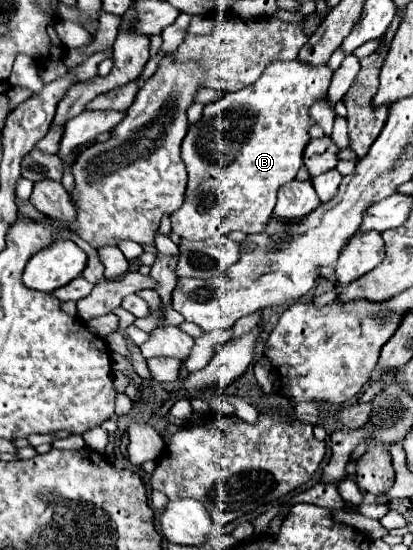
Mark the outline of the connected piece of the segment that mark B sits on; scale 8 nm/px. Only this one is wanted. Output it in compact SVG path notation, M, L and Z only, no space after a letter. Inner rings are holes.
M273 59L253 85L247 85L237 93L227 93L205 105L201 119L189 125L181 145L181 159L187 167L189 183L183 205L171 215L171 231L189 241L201 241L215 233L229 235L231 231L263 233L275 209L279 187L293 181L303 165L303 151L311 141L309 129L315 125L309 109L315 101L327 95L331 77L333 71L327 65L315 67L301 59Z

